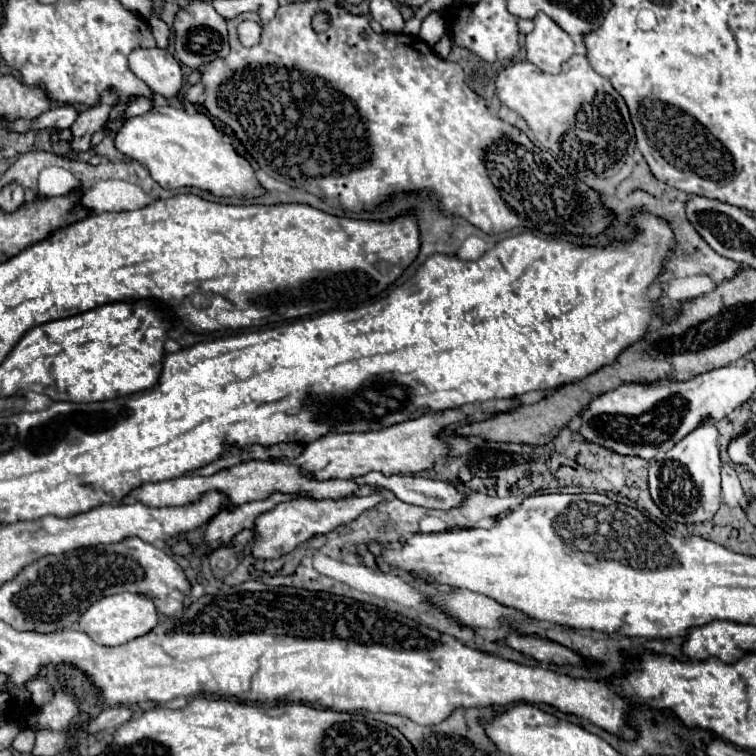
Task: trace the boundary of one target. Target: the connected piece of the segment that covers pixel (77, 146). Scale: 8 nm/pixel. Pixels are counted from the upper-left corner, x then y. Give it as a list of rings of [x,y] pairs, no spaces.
[[[106,89],[102,95],[100,95],[100,101],[78,113],[78,119],[74,121],[74,125],[70,127],[74,137],[72,137],[72,149],[74,151],[88,151],[90,149],[90,141],[92,141],[92,135],[96,131],[100,131],[108,119],[108,113],[110,109],[120,101],[120,97],[116,95],[116,91],[112,89]]]

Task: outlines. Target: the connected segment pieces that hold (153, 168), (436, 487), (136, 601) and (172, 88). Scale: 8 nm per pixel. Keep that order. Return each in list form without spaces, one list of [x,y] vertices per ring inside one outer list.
[[[164,105],[140,117],[128,117],[114,133],[114,147],[126,157],[142,163],[152,179],[164,189],[198,187],[226,197],[258,197],[264,193],[248,161],[222,139],[212,121],[202,113],[190,115],[184,109]]]
[[[368,473],[354,479],[360,485],[376,485],[394,493],[398,499],[410,505],[420,505],[426,509],[454,509],[464,503],[464,493],[446,481],[416,477],[416,475],[392,475],[384,477],[382,473]]]
[[[118,593],[110,597],[102,597],[92,603],[80,617],[80,629],[90,635],[98,645],[122,645],[136,637],[150,633],[158,623],[158,613],[152,599],[134,593]]]
[[[138,47],[128,57],[132,73],[142,79],[154,93],[172,99],[182,89],[182,69],[168,49]]]

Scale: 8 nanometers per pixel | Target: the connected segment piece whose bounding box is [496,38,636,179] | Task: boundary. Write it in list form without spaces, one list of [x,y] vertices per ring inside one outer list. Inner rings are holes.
[[[580,38],[573,41],[574,55],[558,75],[544,73],[528,61],[512,63],[498,73],[496,95],[502,105],[526,121],[540,147],[550,151],[570,175],[608,179],[622,169],[624,157],[634,153],[634,127],[624,99],[580,55]]]

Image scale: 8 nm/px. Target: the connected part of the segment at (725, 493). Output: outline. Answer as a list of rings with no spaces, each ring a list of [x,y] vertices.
[[[730,463],[722,465],[722,497],[724,497],[724,503],[728,505],[744,505],[746,501],[738,475]]]

